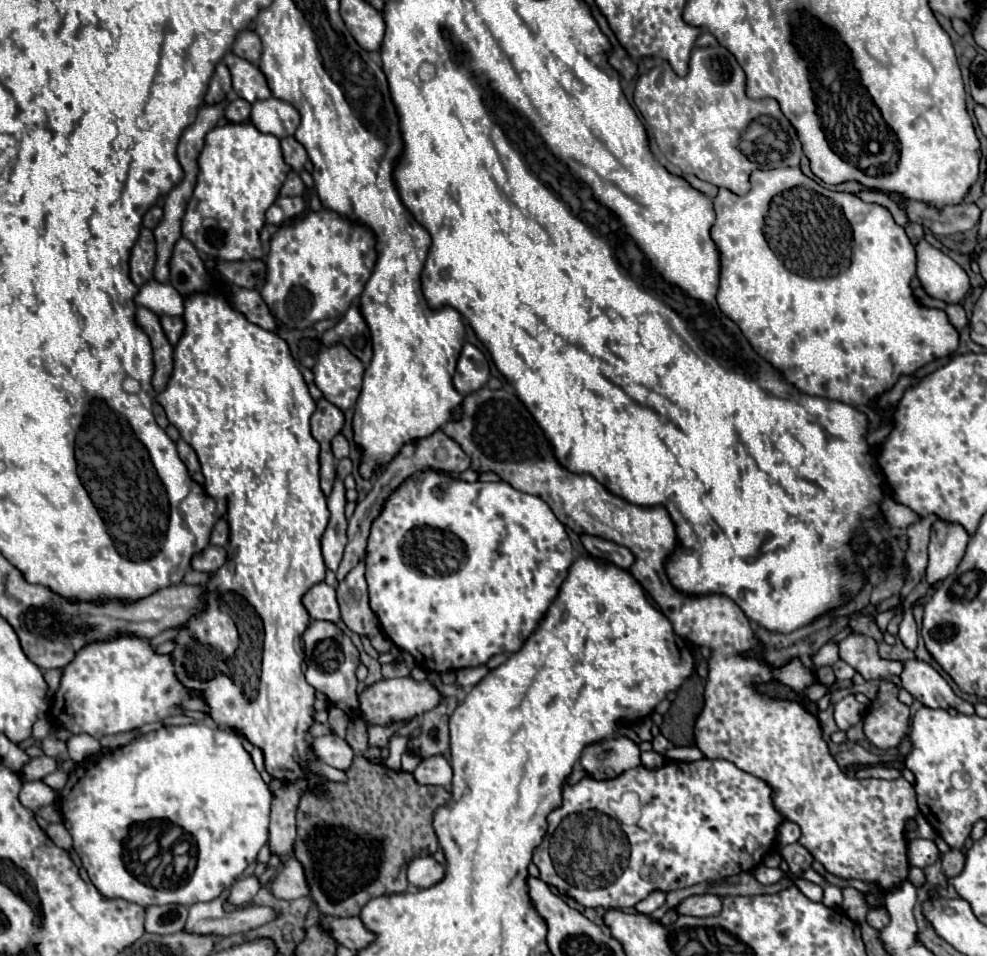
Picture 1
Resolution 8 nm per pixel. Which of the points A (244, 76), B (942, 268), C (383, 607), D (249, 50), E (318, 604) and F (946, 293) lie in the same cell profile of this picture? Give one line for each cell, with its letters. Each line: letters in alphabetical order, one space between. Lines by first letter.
A
B F
C
D
E

